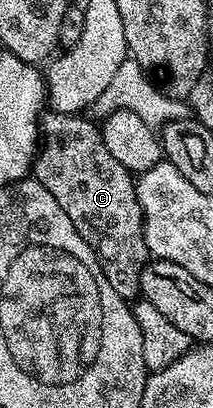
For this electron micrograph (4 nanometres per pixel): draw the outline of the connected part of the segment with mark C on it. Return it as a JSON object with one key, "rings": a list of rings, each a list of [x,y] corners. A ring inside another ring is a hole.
{"rings":[[[48,110],[41,119],[41,142],[35,152],[33,177],[65,209],[73,229],[90,245],[103,264],[103,272],[113,285],[113,293],[128,301],[140,298],[139,274],[149,262],[143,236],[143,215],[138,203],[132,172],[105,149],[100,128],[82,114]]]}

